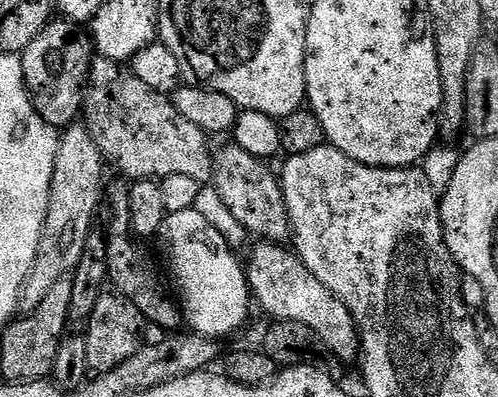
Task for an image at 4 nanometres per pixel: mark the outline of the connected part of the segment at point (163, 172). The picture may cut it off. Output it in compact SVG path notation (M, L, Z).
M100 57L92 60L83 115L97 134L104 158L116 161L120 171L132 179L181 175L203 183L212 176L217 161L211 158L204 129L186 118L168 94L160 93L116 61Z

